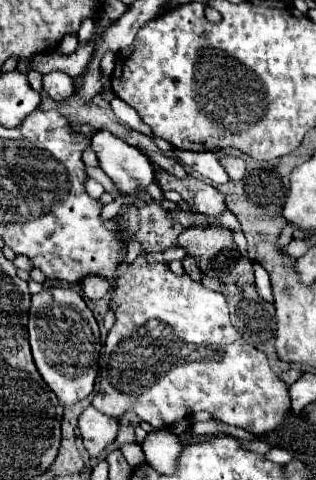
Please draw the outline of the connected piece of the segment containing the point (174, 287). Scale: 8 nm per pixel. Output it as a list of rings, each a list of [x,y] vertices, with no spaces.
[[[142,252],[126,270],[124,276],[120,276],[116,280],[116,290],[112,294],[112,306],[114,306],[114,312],[116,312],[116,322],[112,326],[112,330],[108,332],[108,338],[106,338],[106,348],[104,348],[104,356],[102,356],[102,362],[100,362],[100,392],[94,396],[92,400],[92,406],[96,410],[100,410],[102,414],[108,414],[108,416],[114,416],[114,418],[120,418],[124,412],[134,412],[138,414],[140,420],[148,422],[152,428],[158,428],[158,426],[172,426],[174,422],[182,420],[182,418],[190,418],[194,412],[198,410],[206,410],[210,412],[214,418],[218,418],[220,422],[224,424],[230,424],[230,426],[240,426],[248,432],[254,432],[254,434],[266,434],[266,432],[272,432],[286,416],[286,410],[290,408],[290,394],[288,394],[288,384],[284,384],[278,374],[272,372],[270,368],[270,362],[268,362],[268,356],[264,352],[260,352],[258,348],[250,346],[240,334],[238,330],[232,326],[230,322],[230,316],[228,316],[228,304],[226,304],[226,298],[220,294],[220,292],[214,292],[214,290],[208,290],[202,286],[202,282],[196,282],[192,280],[188,274],[182,274],[182,276],[176,276],[166,264],[162,262],[148,262],[146,260],[146,252]]]

